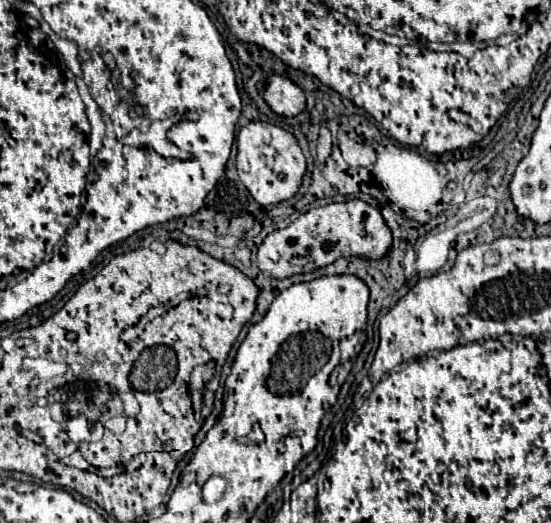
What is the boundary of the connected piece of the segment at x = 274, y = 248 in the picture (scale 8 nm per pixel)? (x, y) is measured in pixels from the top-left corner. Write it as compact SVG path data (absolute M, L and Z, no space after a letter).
M358 199L350 203L332 203L306 211L286 229L270 233L258 249L258 267L260 271L270 273L274 279L286 279L330 265L340 257L356 255L380 259L388 253L390 243L390 229L386 227L378 209Z

